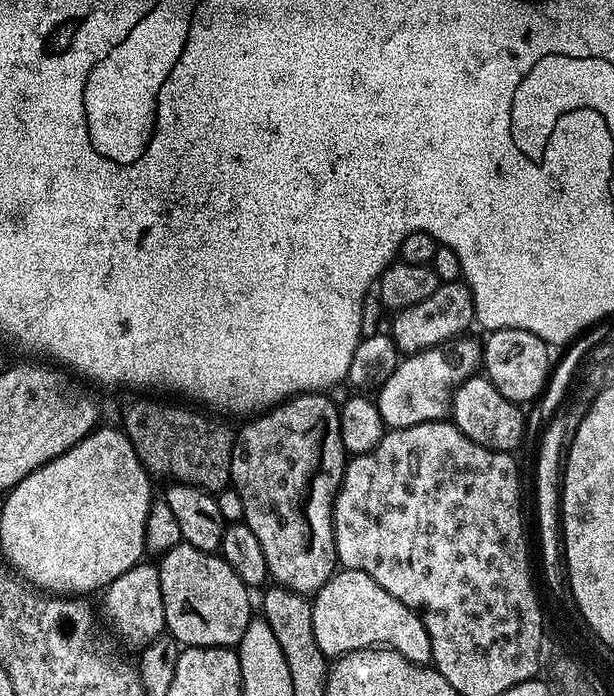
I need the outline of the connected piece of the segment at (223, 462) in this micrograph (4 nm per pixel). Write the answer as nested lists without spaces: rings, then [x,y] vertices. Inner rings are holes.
[[[136,400],[124,412],[122,431],[128,435],[134,450],[140,455],[140,461],[153,477],[169,476],[169,481],[197,484],[213,494],[223,492],[232,484],[234,428],[212,416],[203,416],[184,404],[167,404],[164,400]]]

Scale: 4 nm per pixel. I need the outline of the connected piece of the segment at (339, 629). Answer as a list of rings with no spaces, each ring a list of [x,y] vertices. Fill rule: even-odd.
[[[353,568],[337,571],[315,593],[311,601],[314,637],[328,658],[339,658],[348,652],[383,646],[401,652],[411,664],[432,664],[430,634],[413,609],[398,602],[370,574]]]

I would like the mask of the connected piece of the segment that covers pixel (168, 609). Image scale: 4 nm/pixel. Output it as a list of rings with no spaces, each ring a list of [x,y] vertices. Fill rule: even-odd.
[[[181,542],[175,544],[173,548],[169,548],[167,552],[159,557],[158,567],[160,569],[160,585],[162,586],[162,600],[164,602],[164,626],[180,645],[190,648],[232,648],[239,645],[240,639],[246,634],[248,624],[254,619],[252,600],[248,597],[250,588],[244,584],[242,578],[231,568],[222,555],[203,552],[194,546]]]

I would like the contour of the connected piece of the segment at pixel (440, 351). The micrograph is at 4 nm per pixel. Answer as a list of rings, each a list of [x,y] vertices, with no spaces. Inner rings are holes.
[[[449,342],[425,352],[405,355],[387,381],[378,388],[378,403],[389,429],[409,428],[427,420],[444,420],[452,406],[452,393],[478,368],[478,352],[468,344]]]

